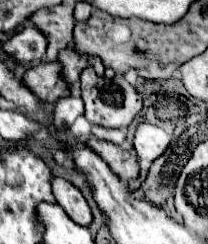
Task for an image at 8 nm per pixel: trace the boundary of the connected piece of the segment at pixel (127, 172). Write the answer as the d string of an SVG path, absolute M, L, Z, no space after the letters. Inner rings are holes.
M89 138L87 146L93 148L93 152L97 156L101 156L101 160L105 160L109 164L109 168L113 170L115 176L119 176L121 180L131 180L139 174L139 166L135 156L131 156L129 150L125 150L123 146L117 144L109 144L97 138Z

